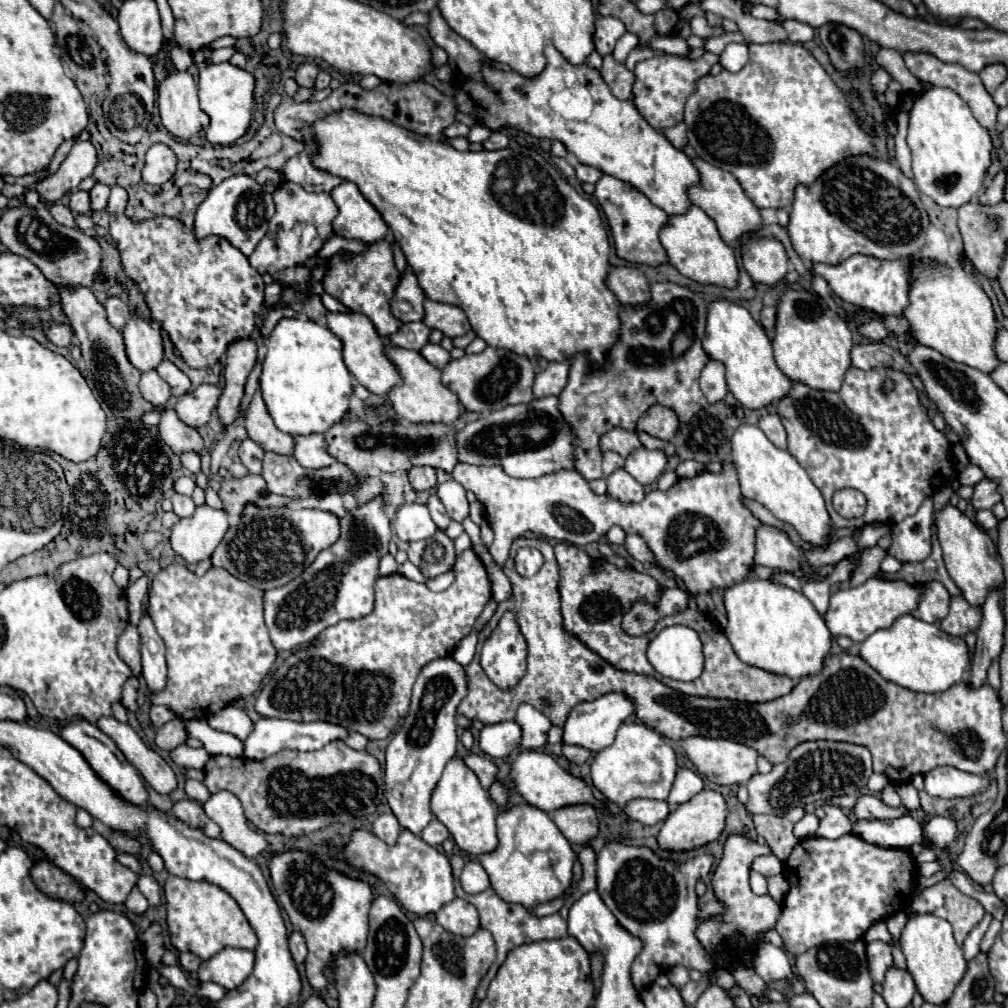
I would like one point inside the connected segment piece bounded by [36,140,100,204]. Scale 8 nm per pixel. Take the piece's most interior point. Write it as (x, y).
(83, 157)

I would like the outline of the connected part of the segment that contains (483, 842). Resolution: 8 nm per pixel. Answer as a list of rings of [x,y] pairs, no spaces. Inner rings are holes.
[[[452,758],[446,764],[444,774],[432,792],[430,808],[434,816],[448,828],[460,850],[468,854],[486,854],[498,846],[498,838],[496,838],[498,810],[494,808],[494,802],[490,800],[488,792],[480,786],[476,774],[468,770],[460,758]]]

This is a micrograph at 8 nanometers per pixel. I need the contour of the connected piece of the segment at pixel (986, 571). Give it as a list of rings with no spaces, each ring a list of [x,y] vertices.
[[[948,504],[942,512],[936,514],[936,530],[948,574],[972,606],[982,606],[982,600],[986,600],[990,590],[1004,588],[1004,574],[1000,560],[996,558],[996,546],[980,526],[976,526],[970,518],[966,518],[958,508]]]

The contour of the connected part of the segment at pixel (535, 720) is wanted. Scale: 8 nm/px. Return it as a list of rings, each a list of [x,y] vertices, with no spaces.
[[[522,704],[514,720],[522,728],[522,740],[520,740],[522,750],[534,750],[546,744],[546,734],[552,724],[550,720],[546,720],[544,714],[540,714],[530,704]]]

